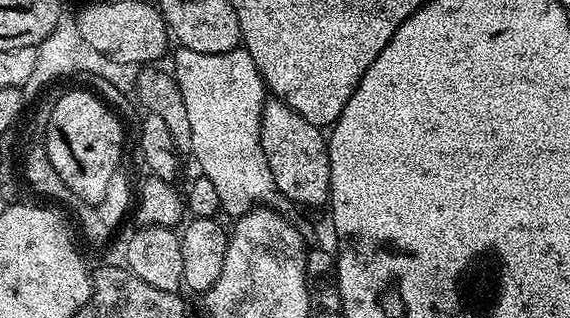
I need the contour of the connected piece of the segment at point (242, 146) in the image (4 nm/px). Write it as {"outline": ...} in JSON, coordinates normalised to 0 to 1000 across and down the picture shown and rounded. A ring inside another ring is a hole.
{"outline":[[[428,151],[370,170],[314,154],[311,167],[302,233],[323,302],[323,340],[333,406],[332,469],[340,472],[340,497],[354,531],[349,538],[365,566],[372,566],[372,579],[379,579],[389,660],[404,670],[405,689],[416,692],[454,642],[479,638],[474,632],[486,626],[489,607],[456,440],[460,340],[470,286],[460,236],[453,230],[444,176]]]}

